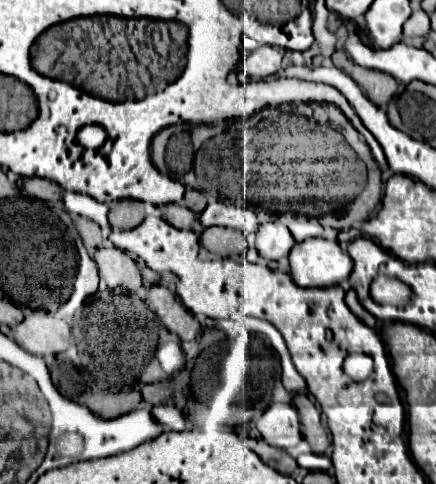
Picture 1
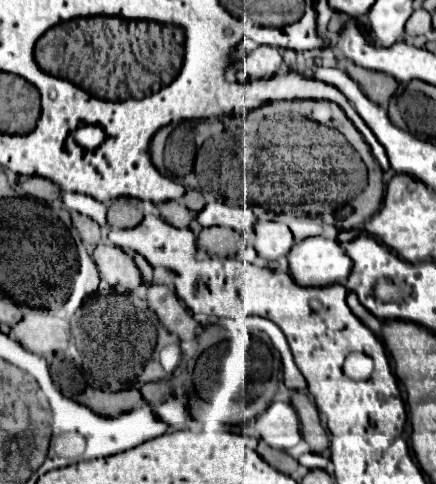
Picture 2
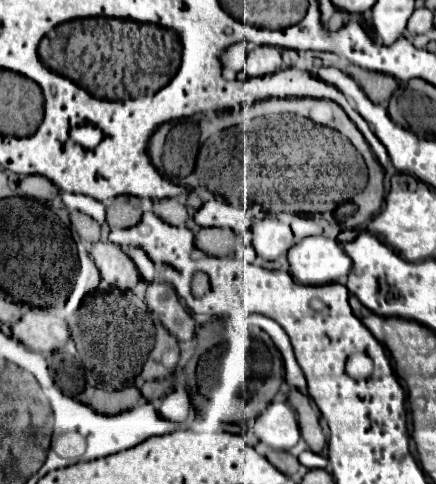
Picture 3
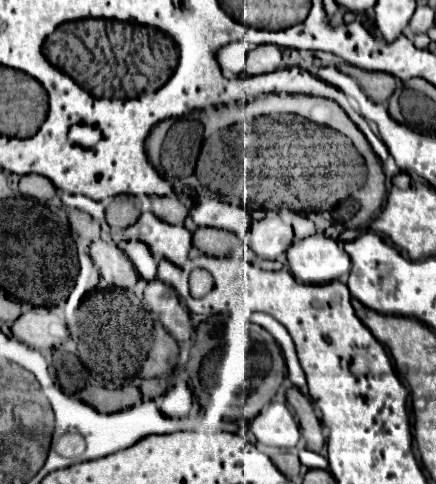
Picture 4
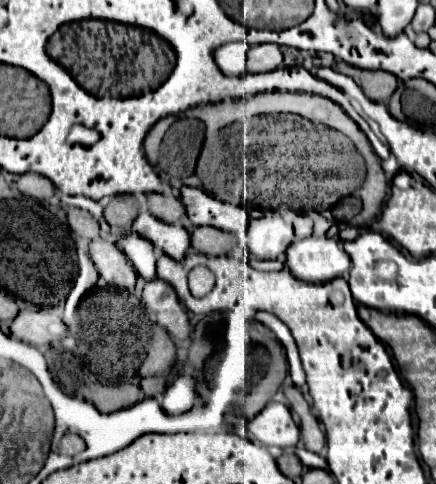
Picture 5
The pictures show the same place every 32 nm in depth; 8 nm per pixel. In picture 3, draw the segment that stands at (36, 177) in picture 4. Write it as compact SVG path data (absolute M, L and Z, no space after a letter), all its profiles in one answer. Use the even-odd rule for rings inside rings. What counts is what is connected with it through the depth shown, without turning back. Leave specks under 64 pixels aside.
M32 174L32 176L22 176L20 178L20 190L24 196L32 196L40 202L48 202L48 200L54 200L54 196L58 194L58 188L44 176L38 176L38 174Z

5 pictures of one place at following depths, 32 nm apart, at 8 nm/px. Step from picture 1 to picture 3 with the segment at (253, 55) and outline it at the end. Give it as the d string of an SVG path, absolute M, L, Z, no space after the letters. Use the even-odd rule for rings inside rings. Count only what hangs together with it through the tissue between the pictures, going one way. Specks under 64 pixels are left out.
M258 46L252 52L248 52L244 72L248 76L264 76L264 74L272 74L280 68L282 68L280 48L276 48L276 46Z

